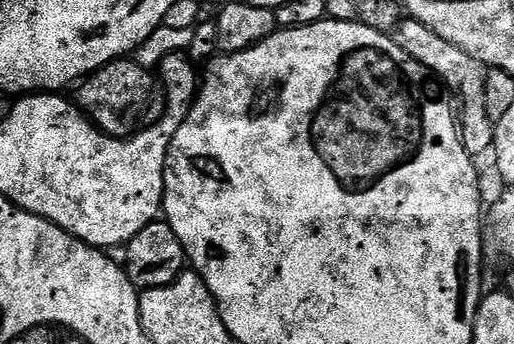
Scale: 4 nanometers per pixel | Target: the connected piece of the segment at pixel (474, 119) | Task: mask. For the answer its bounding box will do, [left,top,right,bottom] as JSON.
[393,19,495,155]

